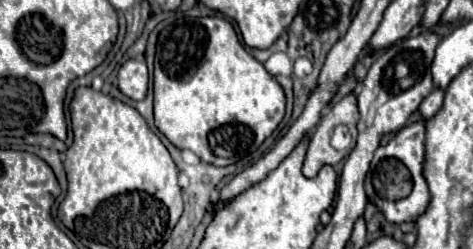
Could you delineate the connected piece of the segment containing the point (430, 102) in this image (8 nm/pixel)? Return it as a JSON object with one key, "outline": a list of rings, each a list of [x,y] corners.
{"outline":[[[434,89],[434,91],[422,101],[422,105],[420,105],[420,113],[424,115],[424,119],[432,117],[432,115],[440,109],[442,101],[444,101],[444,91],[442,91],[442,89]]]}

